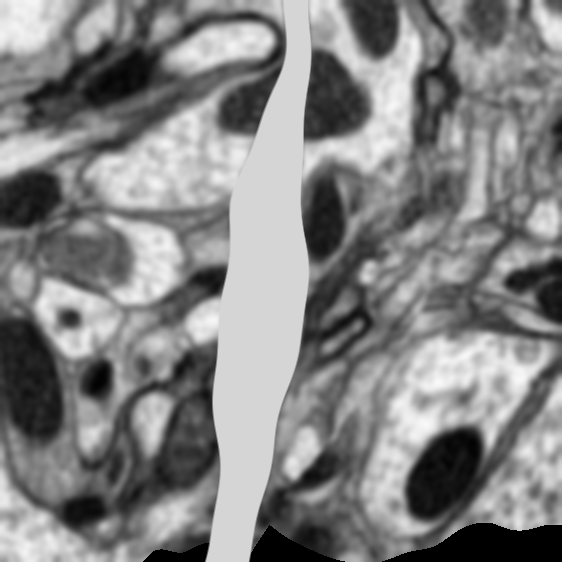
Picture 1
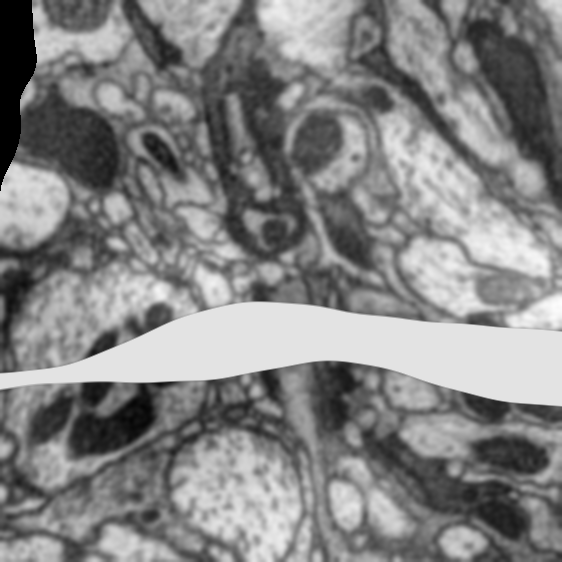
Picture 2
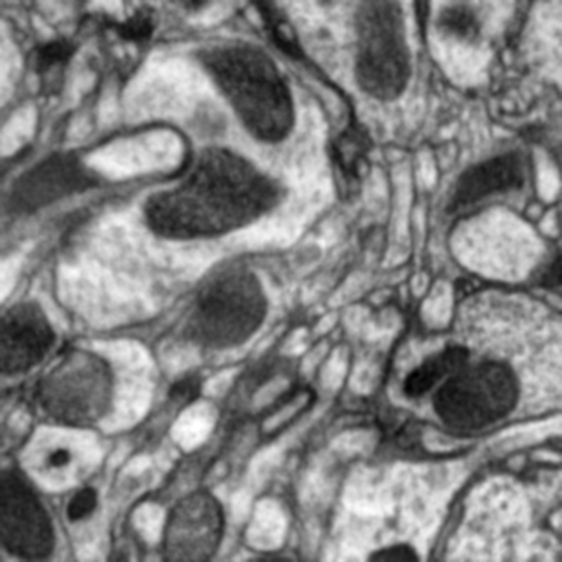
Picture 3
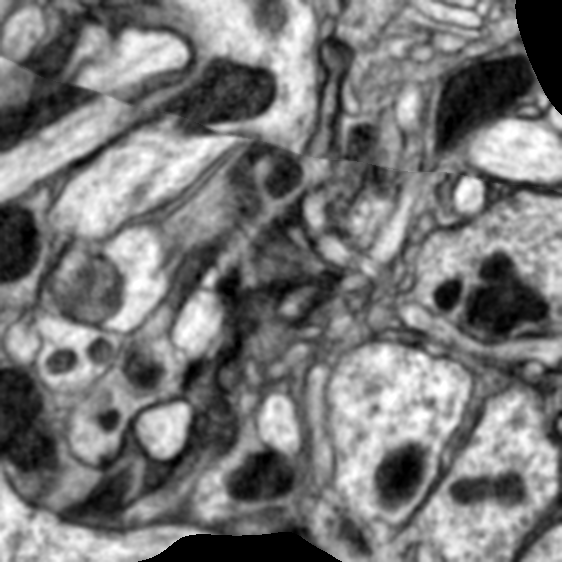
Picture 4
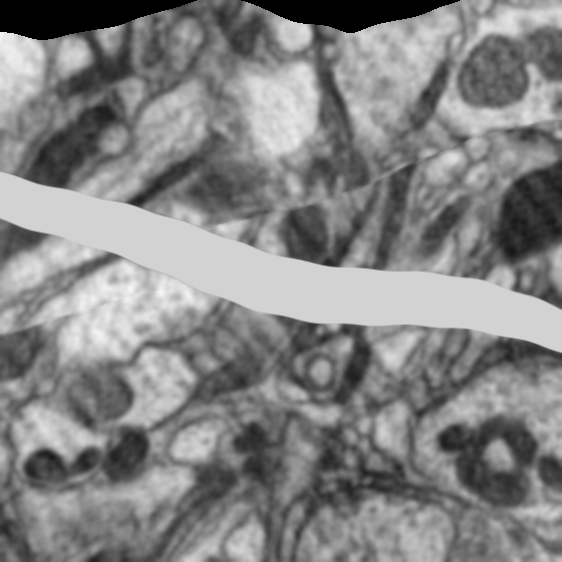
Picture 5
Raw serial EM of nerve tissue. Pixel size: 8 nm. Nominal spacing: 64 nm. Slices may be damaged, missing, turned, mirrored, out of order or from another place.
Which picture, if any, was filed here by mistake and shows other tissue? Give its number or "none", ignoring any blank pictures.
none

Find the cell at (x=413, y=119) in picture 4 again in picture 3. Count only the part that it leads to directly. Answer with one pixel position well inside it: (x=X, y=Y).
(x=427, y=175)

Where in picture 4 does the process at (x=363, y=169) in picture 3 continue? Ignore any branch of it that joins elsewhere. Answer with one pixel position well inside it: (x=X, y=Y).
(x=350, y=102)

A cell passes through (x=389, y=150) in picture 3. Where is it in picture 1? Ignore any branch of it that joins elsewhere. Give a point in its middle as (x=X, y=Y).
(x=489, y=114)

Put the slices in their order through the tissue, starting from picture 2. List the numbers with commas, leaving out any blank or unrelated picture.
2, 5, 4, 1, 3

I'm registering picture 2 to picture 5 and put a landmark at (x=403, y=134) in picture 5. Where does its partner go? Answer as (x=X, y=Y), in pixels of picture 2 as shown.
(x=163, y=59)

